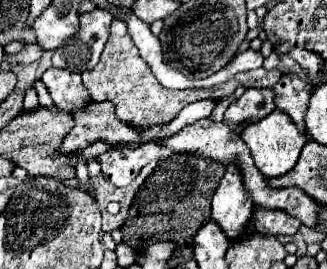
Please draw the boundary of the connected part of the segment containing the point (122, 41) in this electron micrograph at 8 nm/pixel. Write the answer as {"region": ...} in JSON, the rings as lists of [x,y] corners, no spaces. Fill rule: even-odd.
{"region":[[[114,19],[112,27],[110,27],[110,39],[102,51],[102,57],[98,61],[98,65],[90,71],[82,73],[82,81],[84,87],[90,91],[94,101],[112,101],[116,107],[116,113],[122,121],[128,121],[130,125],[136,125],[140,129],[158,125],[158,123],[170,123],[188,103],[200,101],[200,99],[212,99],[212,101],[220,101],[228,95],[232,95],[236,91],[236,87],[272,87],[276,81],[280,81],[282,73],[280,71],[266,71],[264,67],[254,69],[254,71],[244,71],[244,73],[236,73],[230,81],[222,83],[222,85],[214,85],[214,87],[199,89],[184,89],[184,91],[176,91],[176,89],[166,89],[158,83],[158,79],[154,77],[150,65],[140,57],[138,47],[132,43],[130,33],[126,29],[124,21]]]}

